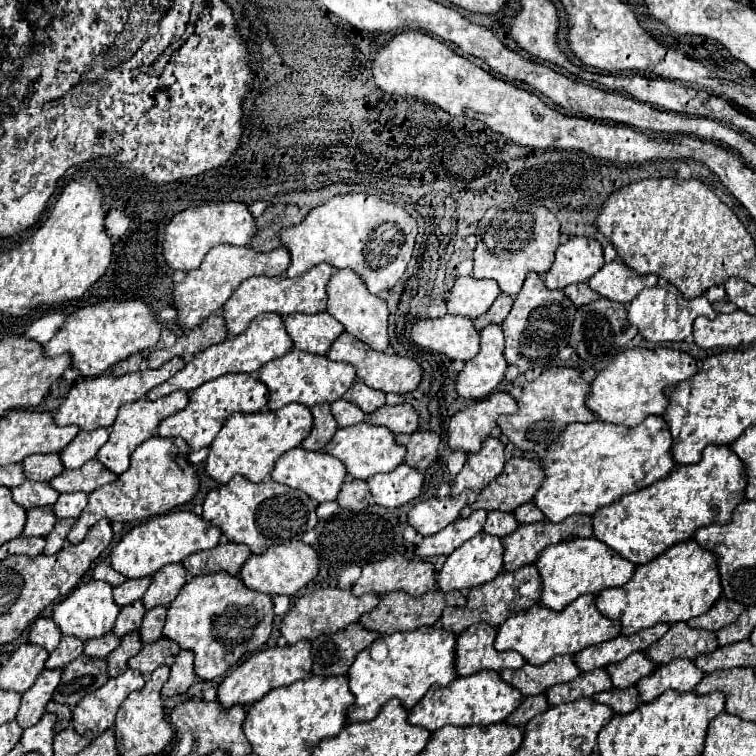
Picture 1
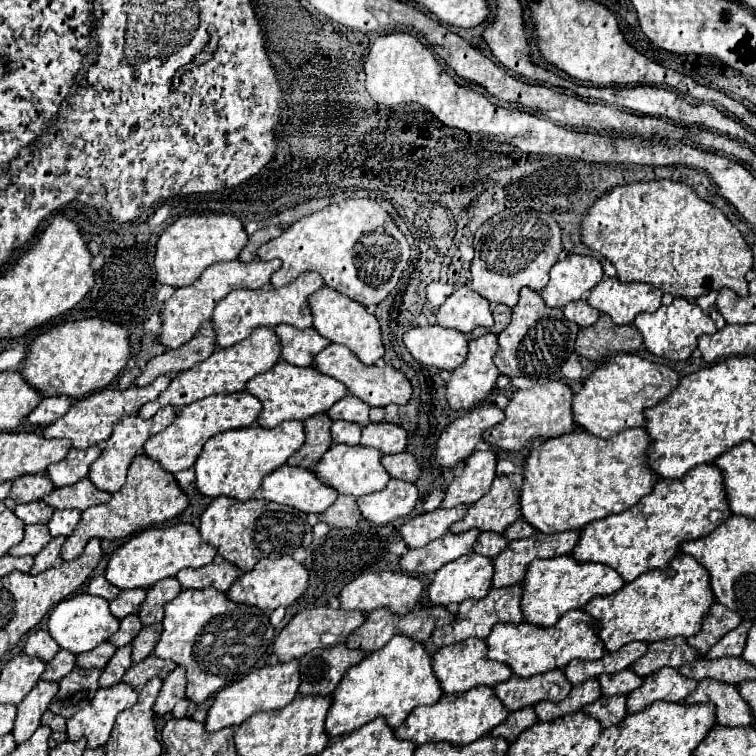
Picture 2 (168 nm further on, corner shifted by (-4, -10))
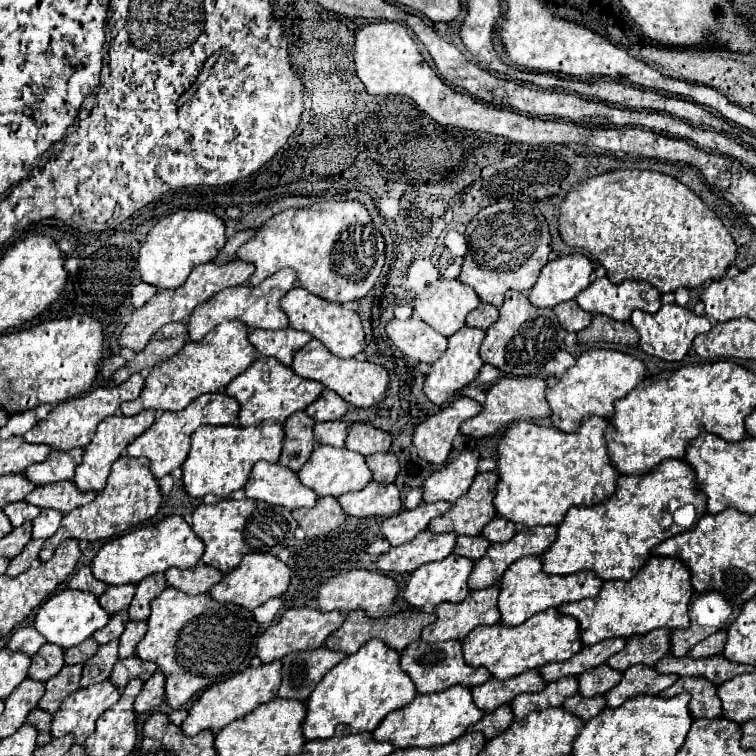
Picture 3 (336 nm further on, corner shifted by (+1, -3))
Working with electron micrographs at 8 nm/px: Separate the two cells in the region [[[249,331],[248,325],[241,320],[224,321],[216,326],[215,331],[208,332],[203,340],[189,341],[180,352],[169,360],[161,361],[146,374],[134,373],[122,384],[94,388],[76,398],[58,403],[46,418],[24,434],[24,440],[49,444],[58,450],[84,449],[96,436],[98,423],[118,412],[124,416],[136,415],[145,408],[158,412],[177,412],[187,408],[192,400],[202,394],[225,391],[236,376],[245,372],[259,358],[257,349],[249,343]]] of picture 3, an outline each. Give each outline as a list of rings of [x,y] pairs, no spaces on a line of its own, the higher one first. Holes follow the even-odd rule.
[[[228,320],[216,326],[215,331],[208,332],[203,340],[189,341],[184,347],[170,357],[161,361],[144,374],[144,389],[136,400],[120,405],[119,413],[132,416],[150,408],[161,411],[177,412],[187,408],[192,400],[206,393],[225,391],[226,386],[241,372],[252,366],[259,358],[257,349],[249,343],[249,327],[241,320]]]
[[[134,373],[122,384],[94,388],[76,398],[60,402],[52,407],[46,418],[24,434],[24,440],[36,444],[49,444],[53,449],[58,450],[66,451],[79,447],[84,449],[92,441],[92,437],[96,436],[98,423],[104,418],[117,414],[120,405],[124,402],[136,400],[144,389],[144,384],[144,373]]]

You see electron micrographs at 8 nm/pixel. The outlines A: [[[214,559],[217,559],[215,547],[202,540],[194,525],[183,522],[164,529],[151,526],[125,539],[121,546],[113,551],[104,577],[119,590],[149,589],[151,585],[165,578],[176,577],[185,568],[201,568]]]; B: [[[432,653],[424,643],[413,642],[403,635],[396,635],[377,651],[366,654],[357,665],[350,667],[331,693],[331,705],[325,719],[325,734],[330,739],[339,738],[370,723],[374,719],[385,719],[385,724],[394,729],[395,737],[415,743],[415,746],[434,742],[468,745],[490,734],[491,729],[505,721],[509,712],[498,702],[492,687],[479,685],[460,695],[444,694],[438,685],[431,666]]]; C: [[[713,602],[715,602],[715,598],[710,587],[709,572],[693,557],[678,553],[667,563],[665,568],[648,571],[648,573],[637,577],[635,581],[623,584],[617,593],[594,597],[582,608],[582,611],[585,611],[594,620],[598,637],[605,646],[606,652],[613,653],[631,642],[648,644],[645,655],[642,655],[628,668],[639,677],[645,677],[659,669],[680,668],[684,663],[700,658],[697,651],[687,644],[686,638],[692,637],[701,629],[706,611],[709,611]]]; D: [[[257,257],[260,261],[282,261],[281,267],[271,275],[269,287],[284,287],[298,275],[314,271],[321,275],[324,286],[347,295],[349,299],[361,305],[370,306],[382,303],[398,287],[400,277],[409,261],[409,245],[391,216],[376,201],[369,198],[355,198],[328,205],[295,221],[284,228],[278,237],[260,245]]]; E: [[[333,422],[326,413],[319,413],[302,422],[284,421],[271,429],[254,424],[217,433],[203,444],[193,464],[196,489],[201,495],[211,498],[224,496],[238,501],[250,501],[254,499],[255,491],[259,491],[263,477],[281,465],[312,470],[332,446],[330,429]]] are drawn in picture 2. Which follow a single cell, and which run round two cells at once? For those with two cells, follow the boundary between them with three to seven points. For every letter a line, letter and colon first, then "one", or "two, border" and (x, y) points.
A: one
B: two, border (443, 693), (432, 704), (418, 705), (394, 729)
C: two, border (685, 638), (675, 635), (647, 643)
D: one
E: two, border (302, 421), (304, 440), (286, 460), (286, 463)

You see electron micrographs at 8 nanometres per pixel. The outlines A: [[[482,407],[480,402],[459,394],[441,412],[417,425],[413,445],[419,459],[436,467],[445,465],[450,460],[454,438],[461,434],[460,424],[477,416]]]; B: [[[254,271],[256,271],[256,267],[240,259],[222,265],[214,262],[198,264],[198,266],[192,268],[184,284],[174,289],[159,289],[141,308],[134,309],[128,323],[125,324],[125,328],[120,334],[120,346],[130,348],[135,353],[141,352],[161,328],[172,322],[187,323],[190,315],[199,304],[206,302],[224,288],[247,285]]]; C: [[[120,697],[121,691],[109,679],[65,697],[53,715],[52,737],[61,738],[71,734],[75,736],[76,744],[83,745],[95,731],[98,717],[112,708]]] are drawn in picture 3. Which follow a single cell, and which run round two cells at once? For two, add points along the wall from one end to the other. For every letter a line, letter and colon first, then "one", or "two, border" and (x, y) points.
A: one
B: one
C: one

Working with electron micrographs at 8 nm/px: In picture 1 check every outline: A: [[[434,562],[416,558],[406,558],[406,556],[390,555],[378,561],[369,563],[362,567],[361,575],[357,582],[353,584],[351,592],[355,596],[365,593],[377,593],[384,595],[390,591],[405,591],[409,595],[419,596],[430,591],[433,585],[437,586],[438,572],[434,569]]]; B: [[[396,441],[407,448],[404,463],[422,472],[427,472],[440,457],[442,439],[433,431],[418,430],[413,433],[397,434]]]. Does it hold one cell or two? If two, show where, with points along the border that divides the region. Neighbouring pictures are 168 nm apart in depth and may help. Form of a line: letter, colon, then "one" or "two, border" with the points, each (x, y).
A: one
B: one

